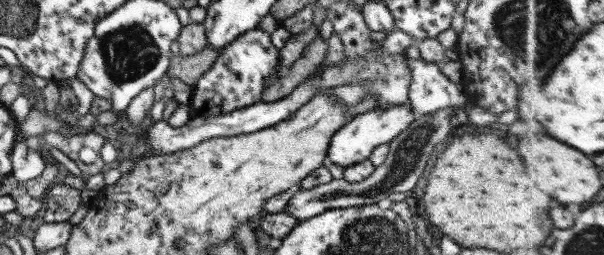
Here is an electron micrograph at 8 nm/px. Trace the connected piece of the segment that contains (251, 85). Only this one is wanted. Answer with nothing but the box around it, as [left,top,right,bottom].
[188,26,279,117]

